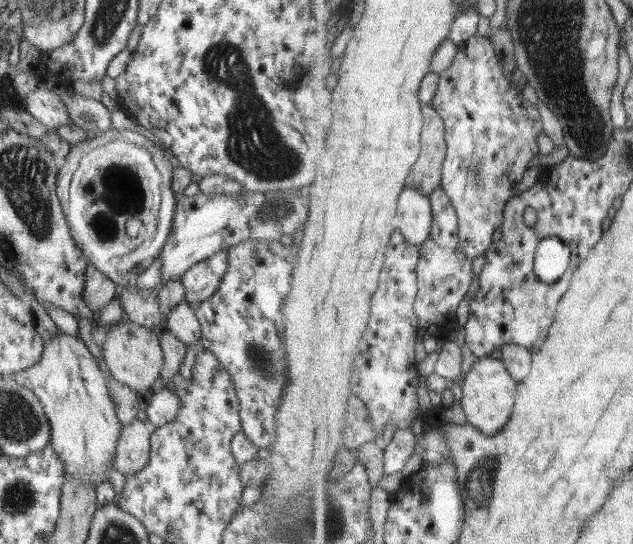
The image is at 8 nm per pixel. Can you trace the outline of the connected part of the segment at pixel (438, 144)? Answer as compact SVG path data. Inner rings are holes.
M426 104L424 112L426 129L423 136L423 153L413 170L409 185L433 197L444 185L444 167L449 155L448 126L446 119L433 104Z

